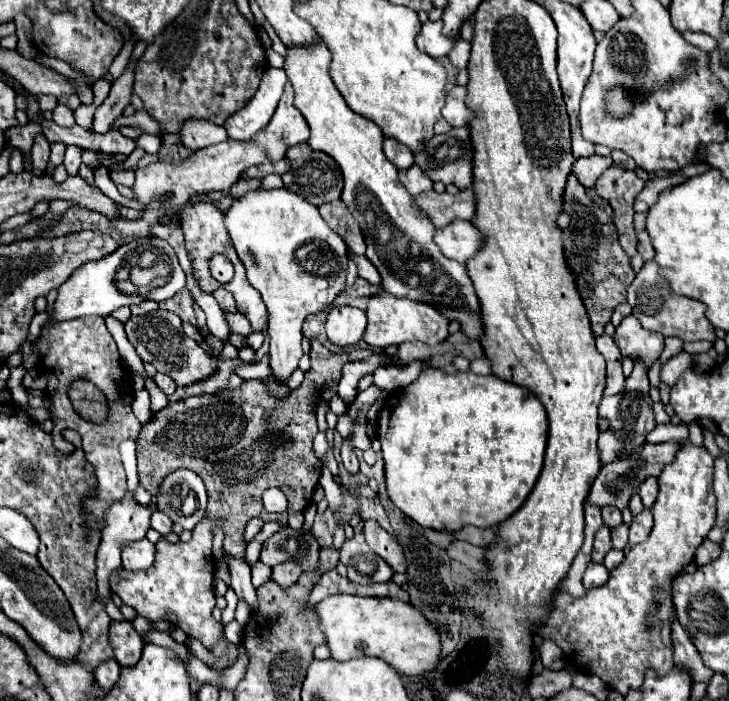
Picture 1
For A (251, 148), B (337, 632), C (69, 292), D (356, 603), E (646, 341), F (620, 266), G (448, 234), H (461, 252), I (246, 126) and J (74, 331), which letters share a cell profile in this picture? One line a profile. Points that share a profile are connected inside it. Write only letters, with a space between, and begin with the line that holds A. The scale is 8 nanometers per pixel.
A
B D
C
E
F
G H
I
J

